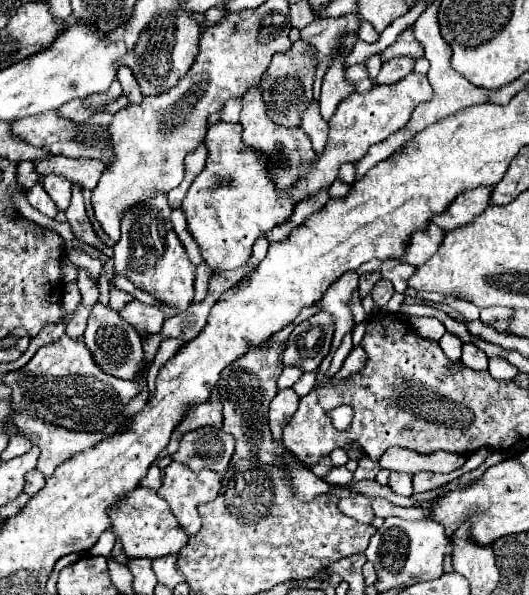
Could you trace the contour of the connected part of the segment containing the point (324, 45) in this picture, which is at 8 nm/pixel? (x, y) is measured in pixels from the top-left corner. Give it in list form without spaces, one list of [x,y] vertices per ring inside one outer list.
[[[341,16],[341,18],[315,18],[309,26],[301,30],[301,38],[307,40],[317,50],[317,72],[313,84],[313,98],[318,100],[321,93],[323,76],[327,66],[331,64],[331,56],[339,50],[339,40],[345,34],[357,34],[359,20],[355,16]]]

